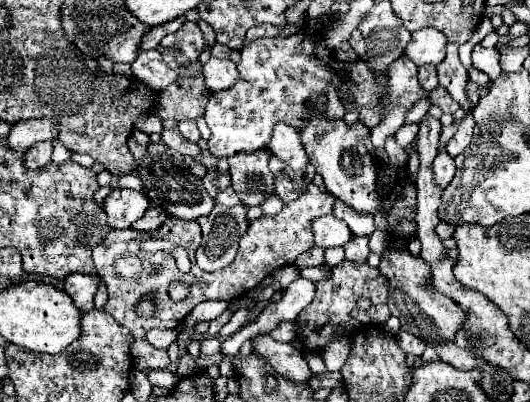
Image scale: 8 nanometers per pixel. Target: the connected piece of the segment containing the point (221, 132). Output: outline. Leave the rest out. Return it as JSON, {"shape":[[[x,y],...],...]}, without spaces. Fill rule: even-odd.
{"shape":[[[306,25],[288,37],[260,37],[244,43],[240,55],[240,79],[236,85],[226,91],[212,93],[206,105],[204,119],[212,131],[208,149],[216,157],[268,149],[272,129],[278,121],[300,129],[306,125],[306,117],[310,117],[310,101],[318,101],[318,97],[326,95],[326,87],[336,89],[346,111],[370,107],[382,109],[382,113],[388,115],[396,107],[412,111],[420,99],[428,99],[430,105],[440,107],[444,113],[456,113],[460,109],[460,105],[450,97],[450,93],[446,93],[446,89],[442,89],[442,85],[434,87],[432,91],[422,91],[416,65],[406,55],[388,65],[384,73],[378,73],[362,59],[354,63],[336,59],[324,43],[324,35],[320,31],[306,33]]]}

